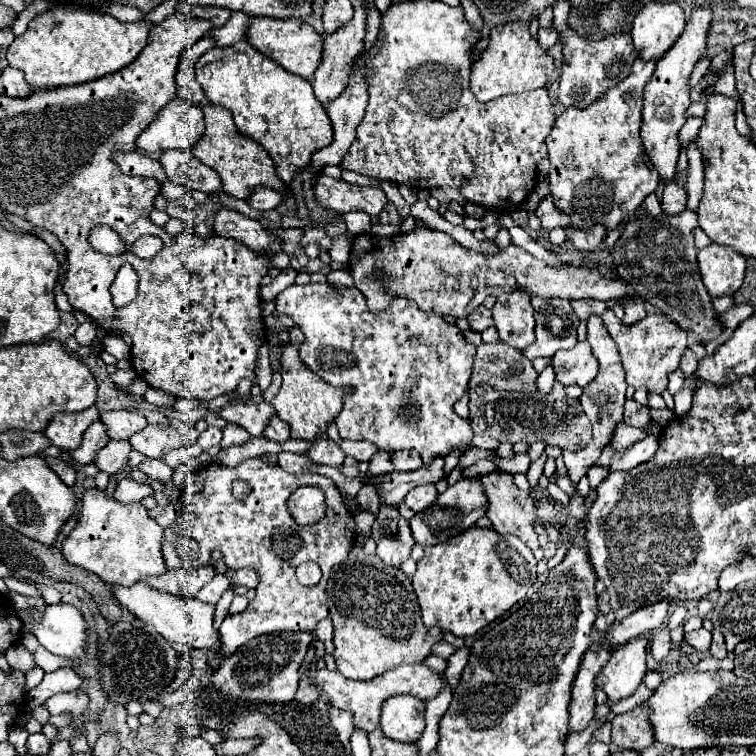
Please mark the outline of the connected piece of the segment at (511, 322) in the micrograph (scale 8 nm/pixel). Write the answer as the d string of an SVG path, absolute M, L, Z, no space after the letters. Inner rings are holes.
M510 292L500 296L492 310L494 326L500 340L518 352L534 344L534 316L530 308L530 294Z

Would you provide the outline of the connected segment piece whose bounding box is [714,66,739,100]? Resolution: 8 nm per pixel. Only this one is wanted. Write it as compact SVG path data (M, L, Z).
M727 66L724 69L724 74L720 80L714 85L714 92L720 93L727 97L739 99L739 94L735 85L734 67Z

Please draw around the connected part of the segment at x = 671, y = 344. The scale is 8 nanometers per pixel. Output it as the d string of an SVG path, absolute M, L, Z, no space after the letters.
M606 310L602 314L602 322L618 346L620 360L626 372L626 382L634 388L646 386L648 390L660 394L668 386L668 374L678 370L680 358L688 348L686 330L678 328L678 324L668 320L664 314L648 314L632 326L622 326L620 320L614 316L614 312Z

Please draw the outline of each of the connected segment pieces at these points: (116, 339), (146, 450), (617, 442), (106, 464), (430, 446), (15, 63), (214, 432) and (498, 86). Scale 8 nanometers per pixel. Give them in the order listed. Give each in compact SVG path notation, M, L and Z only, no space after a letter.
M106 336L102 342L104 342L104 350L110 352L110 354L112 354L114 358L118 358L118 360L126 358L128 352L130 352L130 348L128 348L128 344L122 340L122 336Z
M148 424L142 432L136 432L134 436L130 436L130 444L134 450L142 452L148 458L162 458L166 450L184 446L180 434L166 424L162 426Z
M622 422L622 424L618 424L618 428L616 428L614 444L612 444L612 446L614 446L618 452L624 452L624 450L630 448L632 444L644 440L646 436L648 436L648 432L644 432L644 430L640 430L640 428L632 428L632 426L628 426L626 422Z
M110 440L102 450L98 450L98 454L96 454L92 464L98 466L98 470L112 476L126 464L130 450L132 448L130 448L130 444L126 440L120 440L120 442Z
M308 284L308 286L290 286L286 288L284 292L278 294L278 298L274 300L278 312L284 312L288 316L292 317L292 320L302 326L302 332L304 332L304 342L302 346L298 348L300 352L300 360L312 370L316 372L322 380L326 380L328 384L332 386L338 386L344 390L344 408L342 412L336 416L336 426L340 430L340 436L344 440L368 440L372 444L376 444L380 450L386 450L386 452L398 452L398 450L416 450L424 464L430 464L430 460L434 460L434 456L446 456L448 452L452 450L458 450L458 448L468 448L470 442L472 442L472 426L470 426L470 420L462 420L456 412L454 412L454 404L464 396L466 388L468 388L468 382L470 382L470 372L472 372L472 360L474 360L474 352L476 352L476 346L472 346L470 342L464 340L462 332L458 330L456 324L446 324L442 316L434 314L434 312L424 312L420 310L414 300L408 300L408 298L398 298L398 300L392 300L392 304L386 306L386 310L382 310L380 314L372 314L366 306L366 298L364 294L358 290L358 288L334 288L330 284Z
M58 4L48 12L38 14L22 36L16 36L6 52L12 68L26 74L30 86L50 90L98 80L126 68L148 42L150 22L118 22L116 18L78 4Z
M208 426L208 428L200 434L198 444L200 444L202 448L210 448L210 446L218 446L220 440L222 440L222 430L218 430L218 428L214 428L214 426Z
M512 20L510 24L500 24L492 30L488 48L474 62L470 84L480 102L490 102L492 98L500 98L504 94L544 88L552 76L552 70L552 56L538 44L536 38L532 38L528 24L522 20Z

